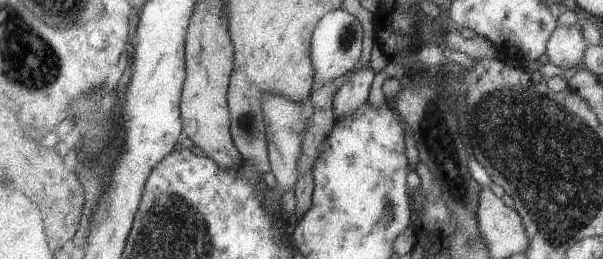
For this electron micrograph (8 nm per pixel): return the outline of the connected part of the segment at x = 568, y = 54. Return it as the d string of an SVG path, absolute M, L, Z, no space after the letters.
M577 22L571 26L558 24L548 41L546 55L553 65L568 69L582 63L587 45Z

